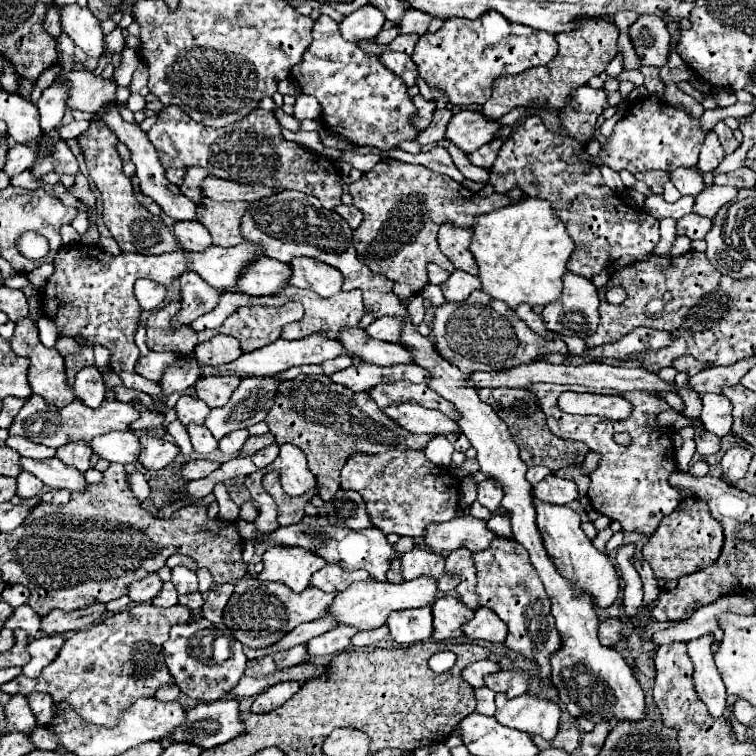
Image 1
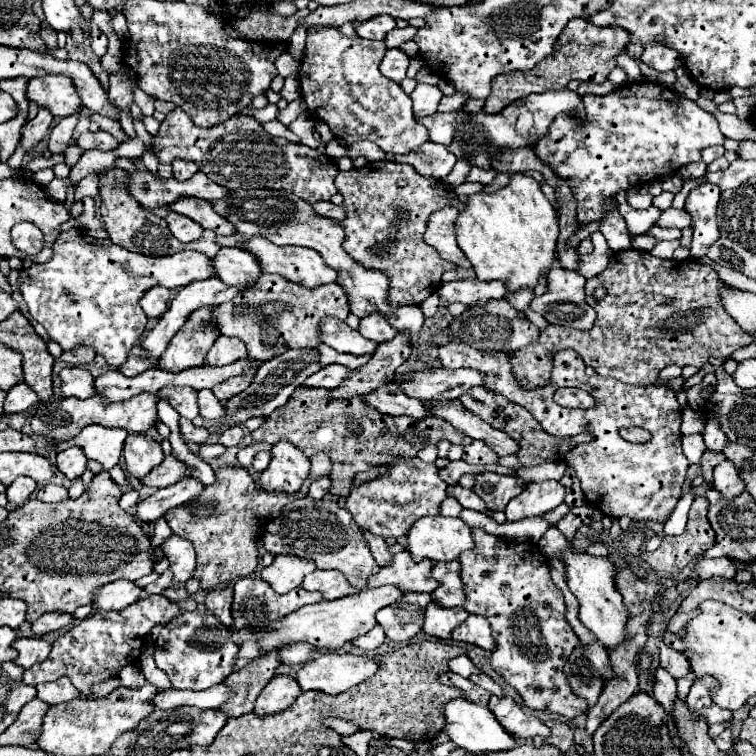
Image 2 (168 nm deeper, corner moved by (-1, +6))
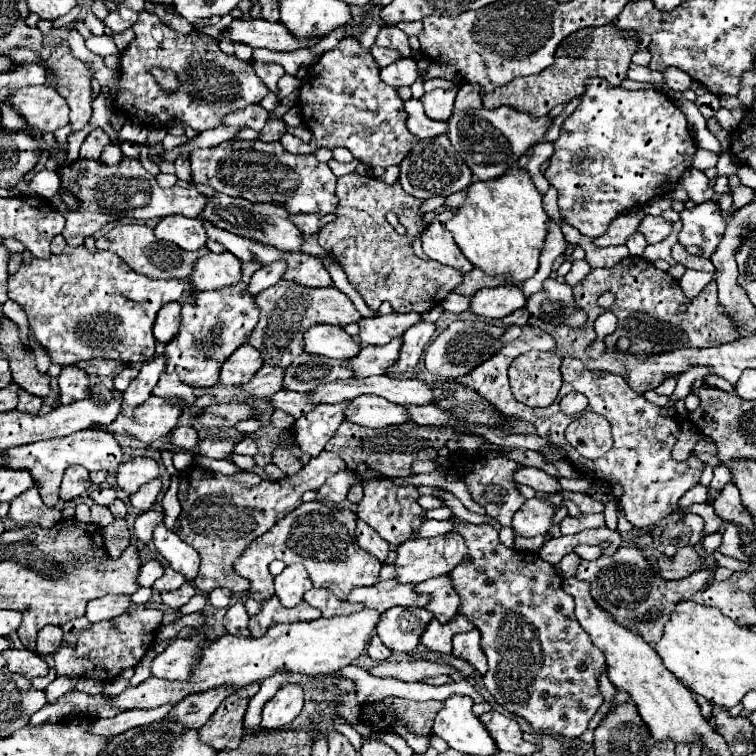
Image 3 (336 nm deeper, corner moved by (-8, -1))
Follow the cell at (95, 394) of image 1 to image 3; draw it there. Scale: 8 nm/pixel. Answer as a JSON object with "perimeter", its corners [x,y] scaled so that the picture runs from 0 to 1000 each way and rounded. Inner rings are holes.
{"perimeter":[[[82,484],[82,495],[77,497],[79,511],[79,532],[95,534],[103,529],[111,529],[111,519],[116,516],[119,500],[116,495],[103,484]]]}

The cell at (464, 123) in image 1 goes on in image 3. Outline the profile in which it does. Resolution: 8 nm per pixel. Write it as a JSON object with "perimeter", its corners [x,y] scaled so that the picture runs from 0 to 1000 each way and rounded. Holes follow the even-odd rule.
{"perimeter":[[[540,132],[534,135],[534,146],[540,151],[537,156],[537,167],[540,172],[550,180],[550,183],[574,183],[579,180],[582,175],[590,175],[593,172],[593,164],[590,161],[577,161],[577,159],[569,159],[563,151],[561,151],[561,143],[558,143],[558,135],[556,132]]]}

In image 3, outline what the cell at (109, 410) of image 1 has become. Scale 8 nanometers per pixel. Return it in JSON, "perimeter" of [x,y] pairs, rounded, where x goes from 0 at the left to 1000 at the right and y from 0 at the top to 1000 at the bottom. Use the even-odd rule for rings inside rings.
{"perimeter":[[[198,524],[190,534],[185,534],[185,540],[180,540],[177,553],[156,550],[153,558],[148,558],[138,569],[148,571],[148,574],[169,574],[169,577],[177,577],[177,579],[198,587],[198,585],[220,577],[228,566],[233,566],[241,542],[243,542],[243,537],[235,534],[233,529]]]}

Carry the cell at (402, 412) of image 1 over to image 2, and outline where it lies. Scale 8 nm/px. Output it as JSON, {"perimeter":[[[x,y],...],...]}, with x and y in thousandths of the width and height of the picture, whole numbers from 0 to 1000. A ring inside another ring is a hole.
{"perimeter":[[[515,507],[509,512],[501,512],[499,517],[483,522],[483,530],[488,536],[493,536],[499,544],[509,546],[509,549],[541,549],[546,554],[562,554],[567,546],[560,538],[560,533],[554,528],[546,528],[536,520],[530,520],[530,509],[525,507]]]}

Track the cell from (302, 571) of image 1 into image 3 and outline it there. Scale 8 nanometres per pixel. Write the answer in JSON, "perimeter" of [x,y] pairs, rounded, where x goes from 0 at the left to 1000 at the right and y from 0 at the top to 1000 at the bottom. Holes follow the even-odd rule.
{"perimeter":[[[386,746],[378,749],[376,757],[362,765],[362,778],[373,802],[386,804],[399,796],[399,788],[405,780],[413,778],[413,770],[399,746]]]}

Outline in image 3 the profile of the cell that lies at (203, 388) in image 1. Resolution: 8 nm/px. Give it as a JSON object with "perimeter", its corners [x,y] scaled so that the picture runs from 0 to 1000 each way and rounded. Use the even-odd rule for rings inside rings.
{"perimeter":[[[349,484],[328,508],[320,508],[317,513],[325,519],[325,524],[333,526],[354,526],[362,524],[368,516],[373,516],[373,500],[376,500],[376,487],[365,484]]]}

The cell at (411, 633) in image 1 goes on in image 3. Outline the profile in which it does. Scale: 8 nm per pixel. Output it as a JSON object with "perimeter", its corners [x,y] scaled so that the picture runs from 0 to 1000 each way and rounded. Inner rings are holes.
{"perimeter":[[[516,804],[503,815],[497,839],[508,854],[524,862],[545,862],[571,812],[563,804]]]}

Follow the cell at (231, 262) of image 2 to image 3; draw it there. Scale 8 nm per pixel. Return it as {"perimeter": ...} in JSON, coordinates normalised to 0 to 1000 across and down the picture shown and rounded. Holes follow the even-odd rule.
{"perimeter":[[[275,333],[265,344],[259,344],[254,354],[257,357],[249,370],[259,384],[291,384],[317,370],[317,344],[304,333]]]}

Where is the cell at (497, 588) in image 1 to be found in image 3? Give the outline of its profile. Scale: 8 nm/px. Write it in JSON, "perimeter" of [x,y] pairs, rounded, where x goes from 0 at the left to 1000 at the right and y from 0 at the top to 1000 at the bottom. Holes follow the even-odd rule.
{"perimeter":[[[598,683],[603,690],[598,704],[608,704],[619,730],[611,743],[593,759],[598,778],[608,788],[606,810],[614,812],[635,833],[635,854],[646,870],[646,889],[640,892],[643,913],[661,929],[672,942],[693,950],[709,971],[730,968],[746,976],[765,976],[778,952],[796,931],[791,897],[802,886],[799,862],[788,857],[780,841],[767,831],[759,815],[759,796],[743,780],[743,765],[730,746],[720,743],[712,733],[669,725],[659,714],[659,701],[648,693],[619,693]]]}

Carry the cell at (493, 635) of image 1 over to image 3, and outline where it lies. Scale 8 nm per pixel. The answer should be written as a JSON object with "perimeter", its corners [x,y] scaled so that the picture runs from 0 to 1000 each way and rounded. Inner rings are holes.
{"perimeter":[[[622,833],[622,836],[614,836],[614,839],[603,839],[598,844],[598,865],[603,870],[611,870],[616,873],[622,881],[630,884],[632,892],[643,892],[646,886],[646,878],[643,878],[643,868],[635,857],[635,839],[632,833]]]}

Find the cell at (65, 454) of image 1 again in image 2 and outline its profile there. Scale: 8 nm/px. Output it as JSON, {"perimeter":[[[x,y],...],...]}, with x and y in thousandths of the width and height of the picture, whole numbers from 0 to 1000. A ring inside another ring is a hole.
{"perimeter":[[[91,591],[86,597],[78,597],[73,604],[73,615],[81,626],[86,626],[91,634],[107,631],[115,615],[115,604],[107,597],[107,591]]]}

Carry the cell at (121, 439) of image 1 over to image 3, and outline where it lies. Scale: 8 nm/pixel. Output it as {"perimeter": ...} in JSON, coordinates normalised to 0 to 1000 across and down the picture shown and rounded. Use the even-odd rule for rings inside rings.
{"perimeter":[[[111,569],[111,571],[98,571],[93,577],[85,577],[85,579],[66,579],[66,582],[56,582],[56,585],[11,593],[11,595],[5,595],[3,616],[16,619],[16,622],[37,622],[53,648],[56,664],[61,669],[74,669],[77,667],[74,648],[79,646],[82,627],[90,616],[103,614],[103,616],[111,616],[114,622],[140,622],[140,624],[151,627],[153,619],[159,616],[159,611],[161,611],[161,595],[146,571]]]}

